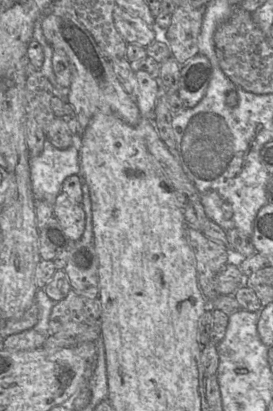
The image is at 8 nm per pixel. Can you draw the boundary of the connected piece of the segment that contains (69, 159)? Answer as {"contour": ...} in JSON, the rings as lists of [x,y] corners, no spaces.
{"contour":[[[46,139],[42,152],[30,157],[31,185],[36,201],[44,200],[54,204],[62,192],[64,180],[71,175],[80,175],[79,148],[80,139],[76,139],[76,142],[67,149],[56,148]]]}

